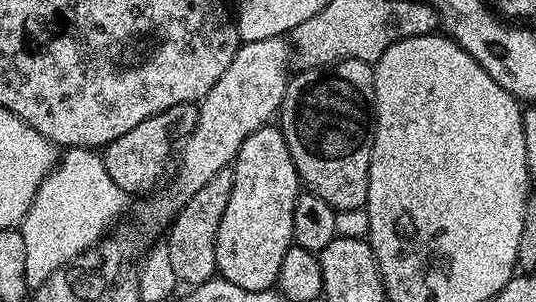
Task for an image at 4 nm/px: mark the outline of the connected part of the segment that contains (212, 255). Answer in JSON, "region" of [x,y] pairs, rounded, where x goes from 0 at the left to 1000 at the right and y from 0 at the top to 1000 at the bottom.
{"region":[[[424,553],[403,566],[341,692],[326,702],[317,745],[317,788],[308,788],[313,848],[321,854],[321,884],[328,897],[328,924],[341,947],[379,944],[382,930],[401,927],[407,904],[403,871],[403,765],[410,752],[410,725],[418,725],[418,685],[425,685],[425,659],[433,659],[437,616],[437,563]]]}

